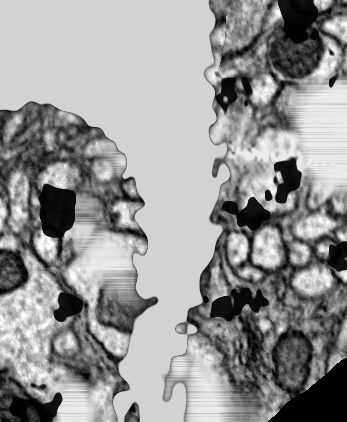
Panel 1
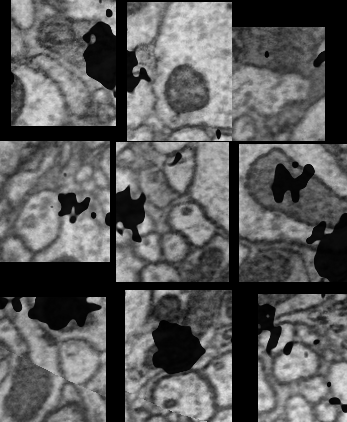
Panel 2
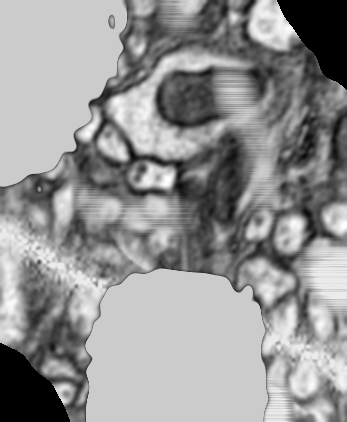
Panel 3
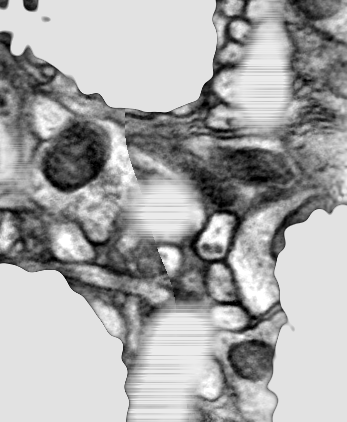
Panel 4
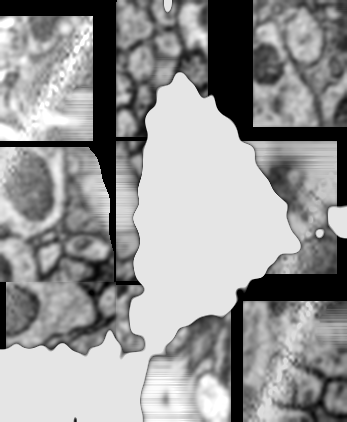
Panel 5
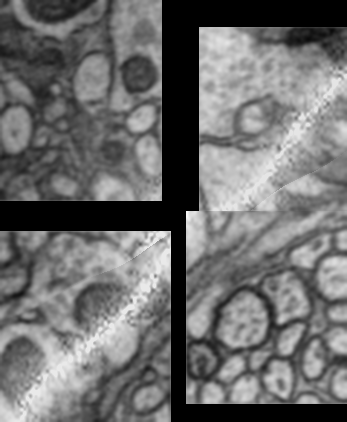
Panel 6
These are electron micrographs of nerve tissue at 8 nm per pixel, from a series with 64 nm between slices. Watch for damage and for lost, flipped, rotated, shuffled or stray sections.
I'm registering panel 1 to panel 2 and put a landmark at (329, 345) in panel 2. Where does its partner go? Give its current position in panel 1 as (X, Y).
(271, 289)

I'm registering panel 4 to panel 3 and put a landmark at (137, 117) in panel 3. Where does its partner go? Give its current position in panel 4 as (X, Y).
(259, 276)

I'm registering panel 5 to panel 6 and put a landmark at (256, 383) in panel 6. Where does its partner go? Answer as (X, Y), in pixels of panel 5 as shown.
(134, 74)

